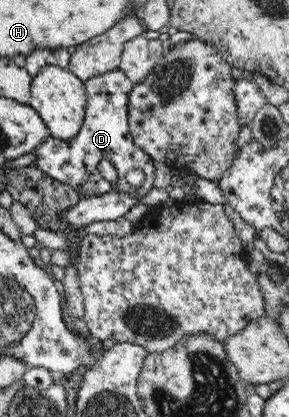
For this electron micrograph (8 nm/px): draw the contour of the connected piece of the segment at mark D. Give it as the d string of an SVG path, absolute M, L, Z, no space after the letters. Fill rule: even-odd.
M119 68L113 72L91 76L84 85L88 98L85 119L77 136L71 140L49 137L43 141L33 152L34 166L49 177L63 184L69 184L75 191L79 191L82 199L102 196L112 191L131 195L131 197L144 197L155 188L156 169L152 157L134 143L127 122L129 95L135 84ZM102 160L109 160L117 169L119 176L115 184L107 182L97 169ZM138 168L145 173L143 186L139 189L131 187L126 181L126 174Z

